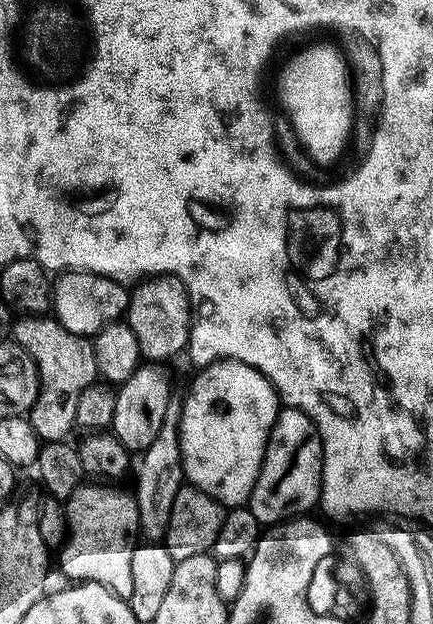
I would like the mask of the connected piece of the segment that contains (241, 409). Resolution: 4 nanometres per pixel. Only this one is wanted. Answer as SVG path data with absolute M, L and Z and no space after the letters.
M231 358L211 362L197 371L187 398L182 402L182 418L177 419L178 447L182 453L182 473L191 483L219 499L226 508L239 505L238 498L245 499L254 486L256 475L262 467L264 445L270 438L270 428L278 419L280 399L274 386L256 368Z

